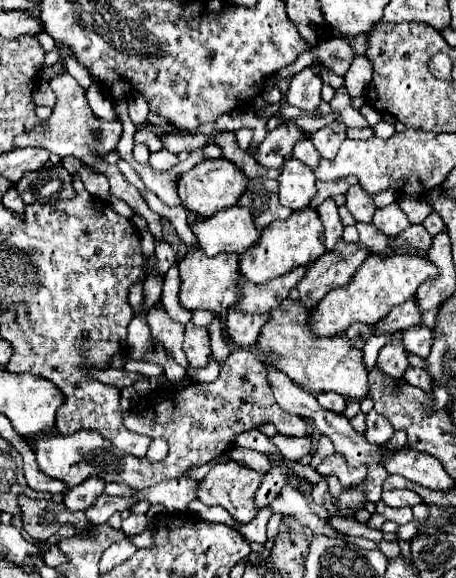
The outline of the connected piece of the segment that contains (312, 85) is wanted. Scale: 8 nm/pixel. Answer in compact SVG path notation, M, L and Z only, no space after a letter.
M304 68L302 72L292 76L290 88L288 88L288 94L286 94L286 102L290 106L304 110L306 114L312 114L320 104L322 86L324 86L322 78L316 76L310 68Z

